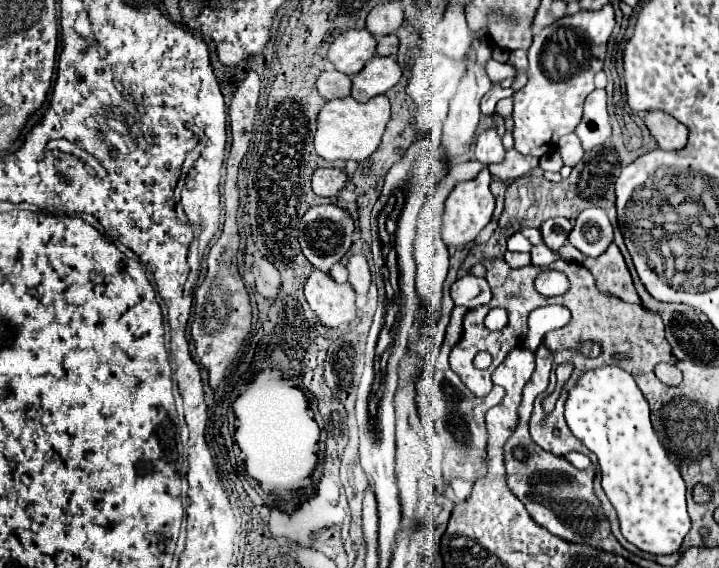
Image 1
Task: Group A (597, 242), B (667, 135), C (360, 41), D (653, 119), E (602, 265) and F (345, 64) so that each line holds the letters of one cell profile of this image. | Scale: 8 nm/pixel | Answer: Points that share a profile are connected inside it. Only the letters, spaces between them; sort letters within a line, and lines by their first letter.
A
B D
C F
E

